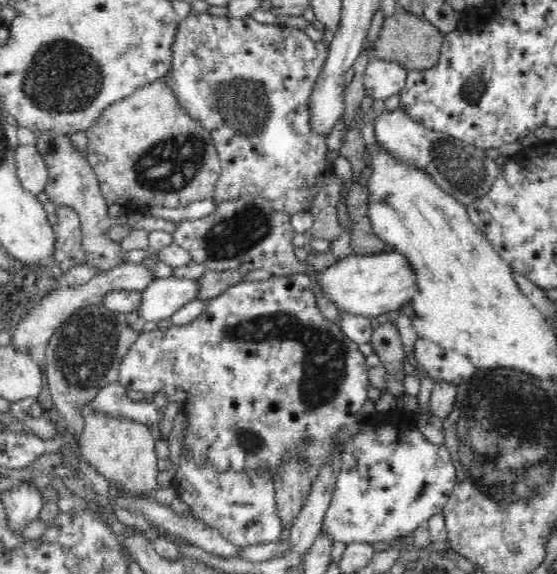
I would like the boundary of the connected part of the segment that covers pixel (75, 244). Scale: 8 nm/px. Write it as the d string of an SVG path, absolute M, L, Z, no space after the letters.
M57 205L55 229L55 260L63 262L82 253L82 228L79 215L68 206Z

